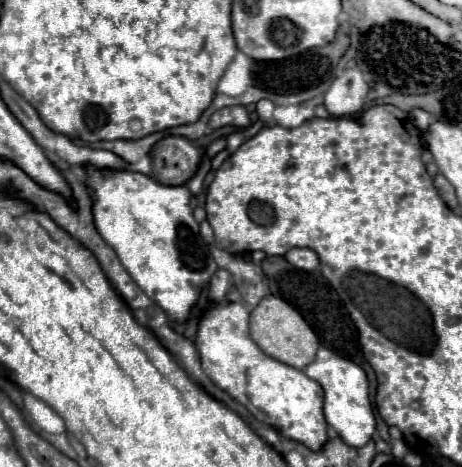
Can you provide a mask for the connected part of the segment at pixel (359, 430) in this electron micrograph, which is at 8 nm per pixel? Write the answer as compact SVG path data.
M320 348L316 360L306 366L304 374L316 380L324 390L324 418L328 426L332 426L348 446L364 446L376 430L376 420L368 398L368 380L364 370L352 360L346 360L328 348Z

